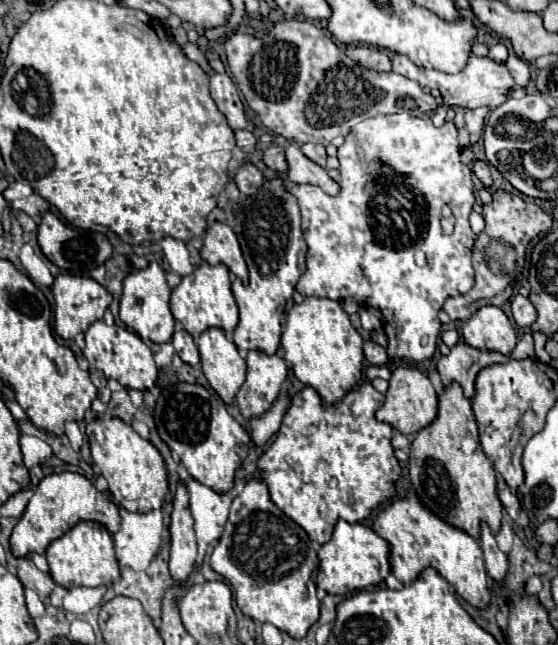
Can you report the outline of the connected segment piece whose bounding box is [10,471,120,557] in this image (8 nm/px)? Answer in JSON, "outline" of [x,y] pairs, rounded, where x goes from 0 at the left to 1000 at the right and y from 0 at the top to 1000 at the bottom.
{"outline":[[[97,733],[72,746],[65,764],[50,777],[32,814],[18,829],[18,854],[29,864],[54,864],[61,857],[79,860],[86,845],[122,826],[140,808],[172,808],[190,814],[197,826],[208,826],[215,814],[211,789],[190,777],[190,771],[143,733]]]}

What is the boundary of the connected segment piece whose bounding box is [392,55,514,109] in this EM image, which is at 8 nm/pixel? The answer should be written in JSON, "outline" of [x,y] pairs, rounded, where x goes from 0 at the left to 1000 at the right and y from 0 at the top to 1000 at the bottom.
{"outline":[[[706,85],[703,88],[703,110],[717,113],[738,126],[749,126],[756,135],[771,135],[771,138],[785,138],[796,150],[796,166],[828,166],[828,169],[853,169],[853,166],[875,166],[885,169],[892,163],[900,163],[910,153],[914,138],[921,135],[921,119],[914,116],[914,110],[907,107],[903,98],[889,98],[875,88],[853,88],[842,85],[835,104],[817,113],[817,116],[803,116],[781,107],[760,107],[760,104],[746,104],[731,88],[724,85]]]}

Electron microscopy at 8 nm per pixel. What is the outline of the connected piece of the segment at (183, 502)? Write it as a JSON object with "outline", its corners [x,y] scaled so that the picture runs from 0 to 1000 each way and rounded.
{"outline":[[[330,743],[319,746],[308,792],[308,851],[305,851],[305,888],[315,904],[330,904],[351,873],[351,829],[344,814],[344,792],[337,777],[337,755]]]}

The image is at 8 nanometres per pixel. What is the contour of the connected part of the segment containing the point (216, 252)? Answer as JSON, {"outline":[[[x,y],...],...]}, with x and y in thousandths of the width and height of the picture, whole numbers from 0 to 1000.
{"outline":[[[380,346],[366,361],[366,386],[358,389],[362,402],[376,411],[401,408],[437,442],[444,442],[444,414],[434,398],[427,371],[405,346]]]}

